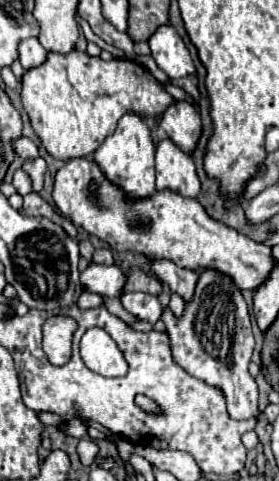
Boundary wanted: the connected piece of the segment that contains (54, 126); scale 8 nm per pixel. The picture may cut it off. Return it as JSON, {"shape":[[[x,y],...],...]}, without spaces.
{"shape":[[[79,50],[69,54],[47,52],[45,62],[27,70],[21,78],[21,104],[29,114],[31,126],[45,150],[59,160],[93,154],[115,132],[125,112],[137,110],[143,116],[157,116],[171,102],[173,98],[137,62],[125,58],[105,62]]]}

